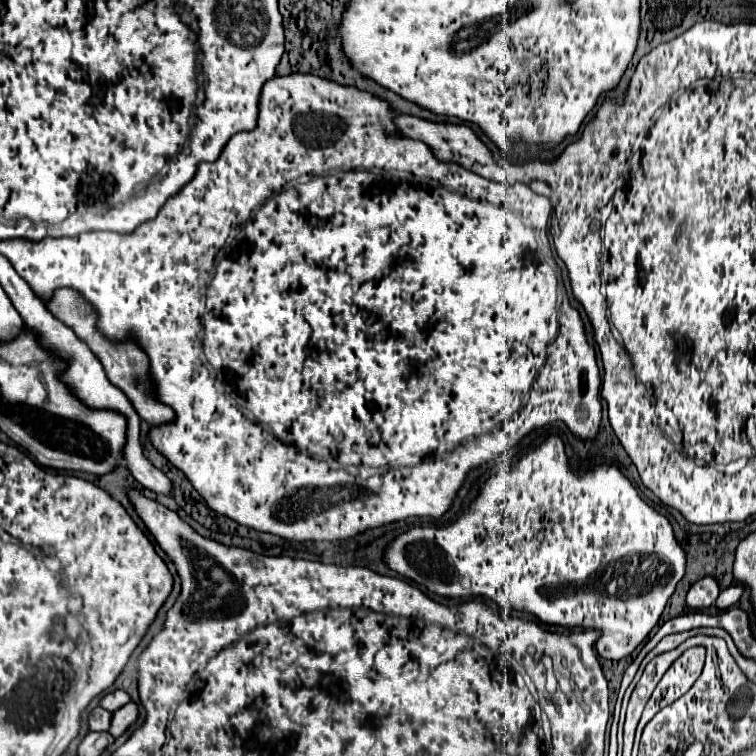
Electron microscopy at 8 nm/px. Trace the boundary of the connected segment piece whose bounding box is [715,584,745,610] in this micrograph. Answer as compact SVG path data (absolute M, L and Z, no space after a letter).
M729 586L727 590L723 590L721 594L719 594L719 598L717 598L717 602L715 602L715 606L717 608L721 608L721 610L725 610L725 608L731 608L733 604L737 604L739 602L739 598L743 596L743 592L745 592L745 588L743 586Z

